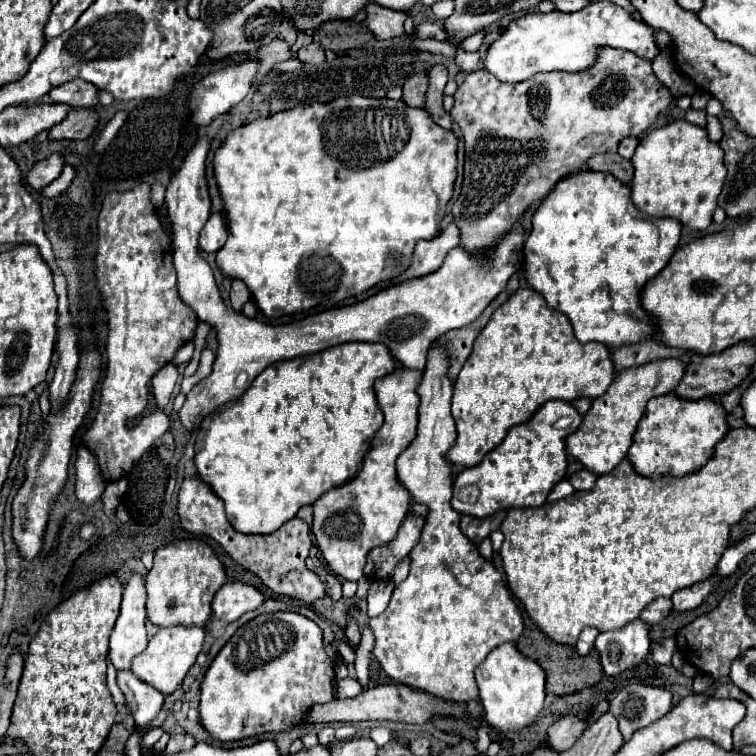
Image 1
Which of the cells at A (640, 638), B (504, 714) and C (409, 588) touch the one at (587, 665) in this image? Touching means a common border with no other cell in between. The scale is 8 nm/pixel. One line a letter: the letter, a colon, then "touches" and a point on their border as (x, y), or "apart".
A: touches (599, 660)
B: touches (535, 661)
C: touches (523, 627)

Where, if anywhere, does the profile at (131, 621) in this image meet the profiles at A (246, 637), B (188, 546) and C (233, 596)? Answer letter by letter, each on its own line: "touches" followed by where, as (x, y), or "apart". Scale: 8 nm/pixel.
A: apart
B: touches (146, 598)
C: apart

